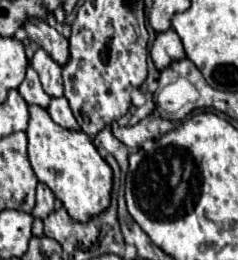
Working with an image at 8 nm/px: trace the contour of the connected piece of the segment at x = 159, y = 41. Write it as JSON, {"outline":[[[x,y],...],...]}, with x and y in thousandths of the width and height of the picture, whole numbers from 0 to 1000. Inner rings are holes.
{"outline":[[[723,108],[655,138],[647,177],[630,192],[630,215],[639,215],[639,238],[664,269],[706,262],[731,231],[773,231],[782,223],[756,138]]]}

